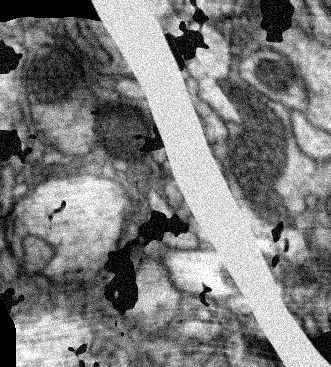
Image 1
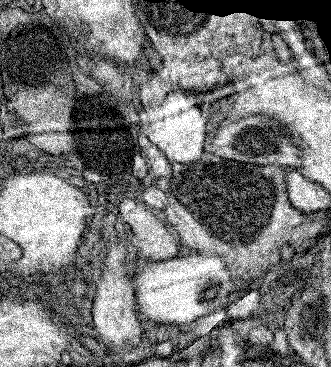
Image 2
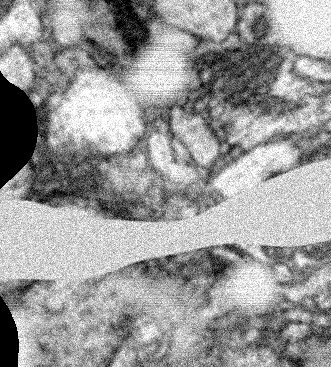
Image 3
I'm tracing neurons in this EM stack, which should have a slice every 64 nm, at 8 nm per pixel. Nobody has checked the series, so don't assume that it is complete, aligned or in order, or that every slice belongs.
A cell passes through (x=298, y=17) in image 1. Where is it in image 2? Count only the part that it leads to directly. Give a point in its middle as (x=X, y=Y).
(x=281, y=47)

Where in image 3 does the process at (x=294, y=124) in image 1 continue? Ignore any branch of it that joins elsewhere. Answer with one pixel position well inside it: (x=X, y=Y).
(x=319, y=69)

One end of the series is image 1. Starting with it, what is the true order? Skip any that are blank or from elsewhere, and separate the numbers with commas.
1, 2, 3

